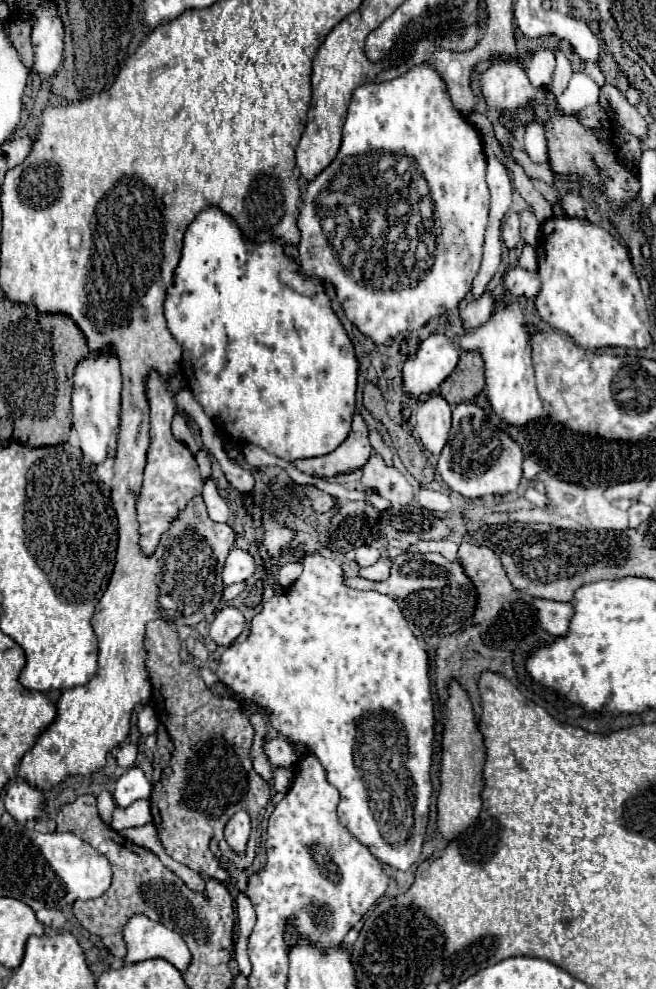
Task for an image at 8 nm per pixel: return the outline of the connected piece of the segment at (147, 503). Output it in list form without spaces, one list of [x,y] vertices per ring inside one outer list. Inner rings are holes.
[[[152,371],[146,379],[146,397],[150,405],[150,449],[144,467],[142,491],[136,501],[136,513],[140,523],[140,553],[152,555],[160,537],[168,531],[172,521],[178,519],[180,511],[186,509],[188,501],[202,495],[202,477],[194,453],[188,449],[188,445],[174,439],[170,431],[170,421],[176,415],[176,403],[174,395],[166,389],[166,383],[156,371]]]

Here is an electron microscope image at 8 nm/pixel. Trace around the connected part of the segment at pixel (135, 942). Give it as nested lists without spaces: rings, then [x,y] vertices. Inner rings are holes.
[[[134,915],[124,927],[126,957],[124,963],[140,963],[150,957],[160,957],[172,963],[184,973],[192,961],[184,939],[158,921],[150,921],[146,915]]]

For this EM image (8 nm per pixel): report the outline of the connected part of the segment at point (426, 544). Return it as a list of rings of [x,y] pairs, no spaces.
[[[446,539],[446,541],[418,541],[416,547],[419,553],[440,553],[448,561],[456,561],[456,553],[458,553],[458,545],[452,543],[450,539]]]

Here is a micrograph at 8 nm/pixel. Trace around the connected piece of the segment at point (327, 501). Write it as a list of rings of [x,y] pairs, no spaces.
[[[306,487],[304,493],[306,493],[306,497],[312,497],[310,501],[312,501],[312,509],[316,513],[326,513],[326,511],[330,511],[334,507],[334,497],[320,491],[320,489],[316,489],[316,487]]]

